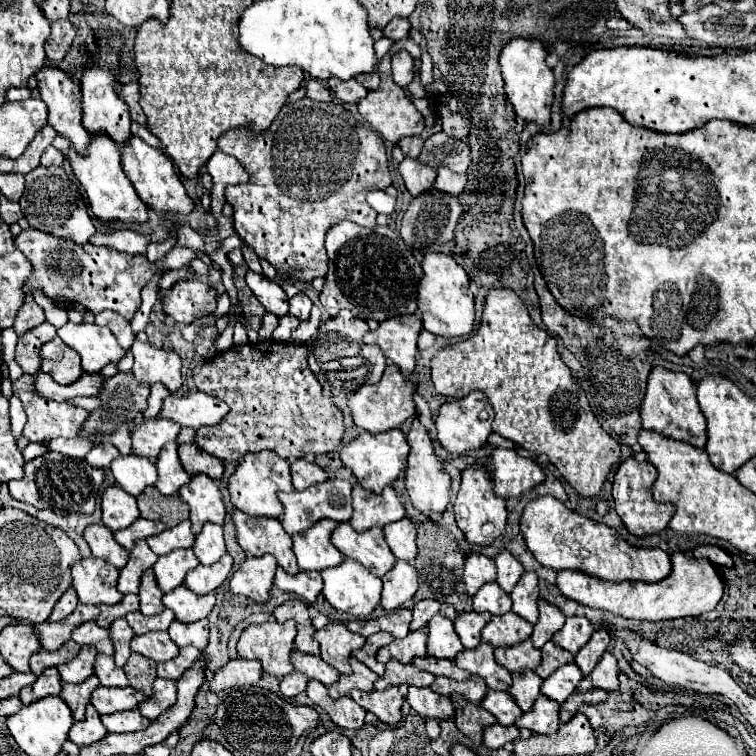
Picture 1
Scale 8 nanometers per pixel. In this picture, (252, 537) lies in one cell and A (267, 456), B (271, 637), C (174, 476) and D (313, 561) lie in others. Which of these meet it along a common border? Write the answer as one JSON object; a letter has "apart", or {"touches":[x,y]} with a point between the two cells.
{"A":{"touches":[256,516]},"B":"apart","C":"apart","D":{"touches":[294,554]}}

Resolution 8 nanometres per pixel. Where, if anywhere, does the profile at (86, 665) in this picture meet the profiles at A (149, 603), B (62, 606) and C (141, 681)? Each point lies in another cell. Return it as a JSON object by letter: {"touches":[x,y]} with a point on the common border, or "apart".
{"A":"apart","B":"apart","C":"apart"}

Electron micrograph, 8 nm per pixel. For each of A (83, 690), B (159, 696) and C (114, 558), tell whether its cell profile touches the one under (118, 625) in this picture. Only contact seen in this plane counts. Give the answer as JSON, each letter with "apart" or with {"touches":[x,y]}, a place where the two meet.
{"A":"apart","B":"apart","C":"apart"}

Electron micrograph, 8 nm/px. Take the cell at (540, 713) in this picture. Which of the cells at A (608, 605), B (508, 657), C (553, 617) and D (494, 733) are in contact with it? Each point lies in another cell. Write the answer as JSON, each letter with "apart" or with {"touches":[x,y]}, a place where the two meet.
{"A":"apart","B":"apart","C":"apart","D":{"touches":[523,728]}}

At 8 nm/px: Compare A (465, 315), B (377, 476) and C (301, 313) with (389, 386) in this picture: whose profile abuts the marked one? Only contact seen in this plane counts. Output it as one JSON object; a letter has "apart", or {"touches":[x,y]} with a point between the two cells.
{"A":"apart","B":{"touches":[379,433]},"C":"apart"}

